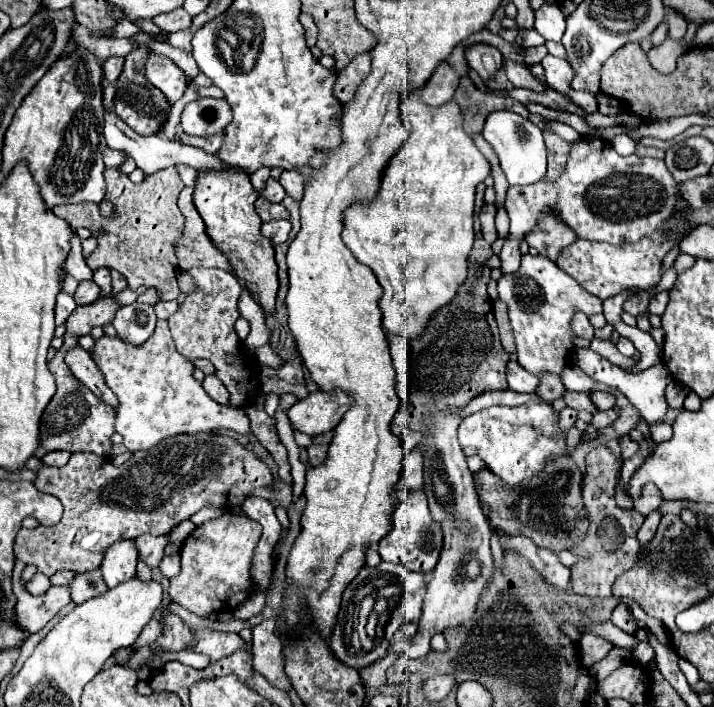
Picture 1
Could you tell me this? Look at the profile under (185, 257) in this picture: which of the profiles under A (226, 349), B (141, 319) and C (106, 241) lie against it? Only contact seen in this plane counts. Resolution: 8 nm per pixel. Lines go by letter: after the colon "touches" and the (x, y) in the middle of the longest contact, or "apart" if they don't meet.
A: touches (212, 267)
B: apart
C: touches (183, 229)

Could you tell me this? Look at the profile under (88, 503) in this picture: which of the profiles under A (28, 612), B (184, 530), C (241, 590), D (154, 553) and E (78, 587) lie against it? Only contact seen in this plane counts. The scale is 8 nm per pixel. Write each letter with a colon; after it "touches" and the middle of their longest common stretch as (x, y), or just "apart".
A: touches (20, 562)
B: touches (179, 523)
C: touches (234, 512)
D: touches (151, 533)
E: touches (87, 571)

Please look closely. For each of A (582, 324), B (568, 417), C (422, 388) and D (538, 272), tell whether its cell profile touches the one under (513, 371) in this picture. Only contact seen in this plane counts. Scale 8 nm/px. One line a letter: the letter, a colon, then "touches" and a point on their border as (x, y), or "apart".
A: apart
B: apart
C: touches (505, 374)
D: touches (525, 369)

